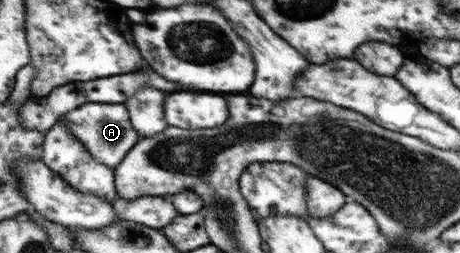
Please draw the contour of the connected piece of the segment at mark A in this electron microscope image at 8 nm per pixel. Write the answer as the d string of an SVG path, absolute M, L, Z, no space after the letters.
M85 103L62 114L58 120L68 125L69 132L72 132L74 138L90 152L96 162L111 168L115 168L127 156L140 138L130 121L125 104Z

